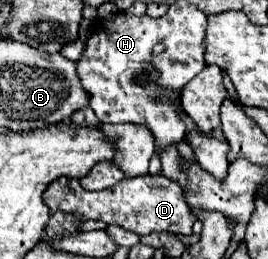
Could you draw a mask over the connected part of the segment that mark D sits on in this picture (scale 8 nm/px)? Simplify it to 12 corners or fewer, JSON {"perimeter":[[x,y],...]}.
{"perimeter":[[163,175],[75,191],[73,213],[139,235],[197,221]]}

